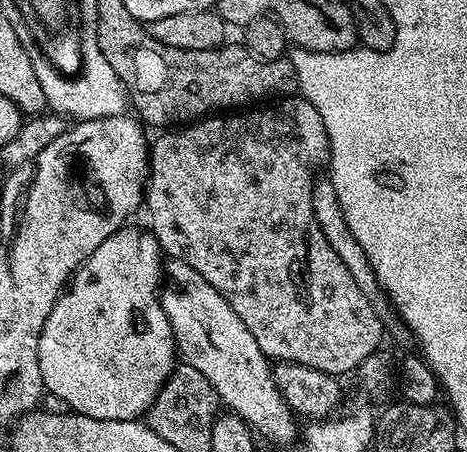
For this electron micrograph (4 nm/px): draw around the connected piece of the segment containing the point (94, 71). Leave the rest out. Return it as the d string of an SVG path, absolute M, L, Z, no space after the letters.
M87 24L85 42L75 42L77 48L73 48L73 50L77 52L77 60L83 64L85 74L81 78L81 83L74 84L63 84L61 76L57 76L49 68L51 50L44 47L42 43L39 45L35 41L36 28L37 26L18 28L19 37L21 38L21 46L25 46L25 54L29 54L29 62L33 62L37 68L37 82L41 82L41 90L45 90L47 108L52 113L63 118L76 115L75 117L86 117L88 120L100 120L106 116L122 116L128 111L129 97L127 89L119 81L117 74L113 74L113 66L109 66L109 62L105 62L105 54L101 54L101 46L97 46L97 28L89 28L89 24Z

